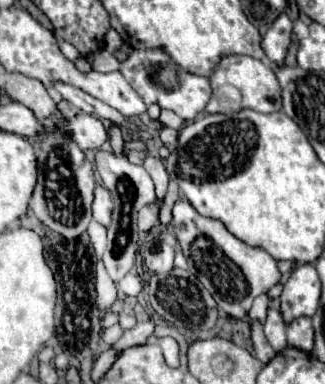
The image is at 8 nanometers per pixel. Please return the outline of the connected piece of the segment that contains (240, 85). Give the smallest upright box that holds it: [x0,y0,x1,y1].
[205,54,281,114]

